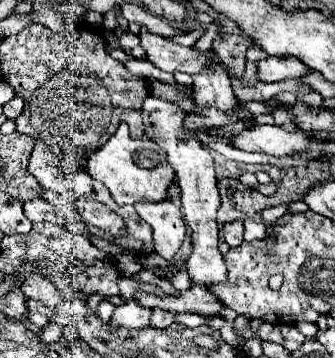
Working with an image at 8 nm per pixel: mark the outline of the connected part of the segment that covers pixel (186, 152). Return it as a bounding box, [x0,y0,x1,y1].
[142,95,226,287]

